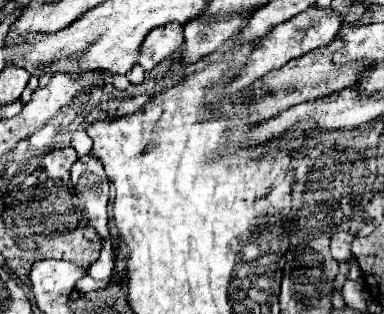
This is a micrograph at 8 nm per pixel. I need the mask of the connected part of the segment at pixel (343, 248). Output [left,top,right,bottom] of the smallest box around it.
[330,231,355,262]

